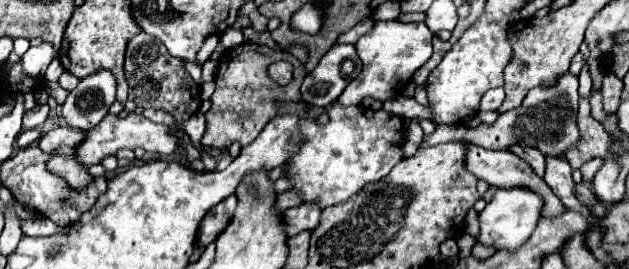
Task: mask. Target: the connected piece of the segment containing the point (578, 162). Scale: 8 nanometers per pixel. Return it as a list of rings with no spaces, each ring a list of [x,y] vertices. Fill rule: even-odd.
[[[580,96],[578,104],[578,130],[580,130],[580,140],[578,146],[570,146],[565,153],[568,164],[572,170],[578,170],[584,162],[590,158],[610,158],[608,148],[610,146],[610,134],[604,130],[600,122],[596,122],[590,116],[590,100]]]

